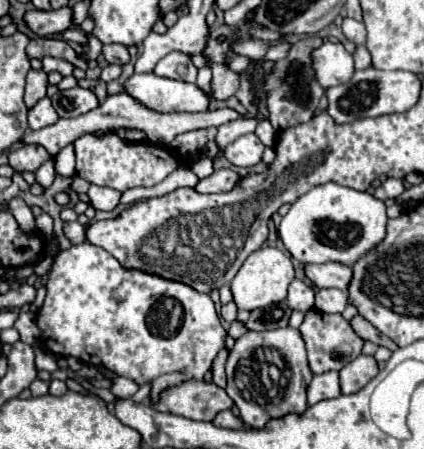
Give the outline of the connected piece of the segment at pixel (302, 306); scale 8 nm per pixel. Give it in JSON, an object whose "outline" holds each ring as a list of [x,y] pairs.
{"outline":[[[293,280],[289,284],[289,294],[287,294],[287,304],[293,308],[293,310],[301,310],[301,312],[307,312],[313,308],[315,304],[315,292],[301,280]]]}

